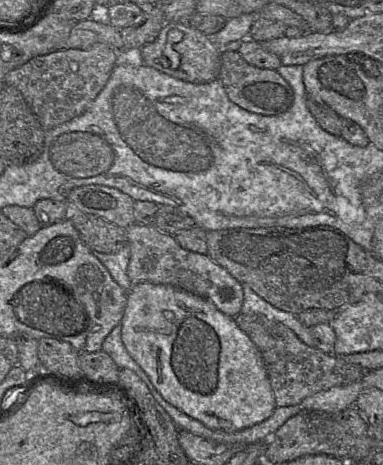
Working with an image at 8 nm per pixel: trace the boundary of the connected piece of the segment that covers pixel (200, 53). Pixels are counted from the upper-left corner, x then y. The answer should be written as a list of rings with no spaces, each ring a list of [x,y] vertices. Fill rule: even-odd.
[[[166,22],[158,36],[140,48],[143,64],[191,83],[207,83],[218,78],[222,52],[212,37],[188,22]]]

